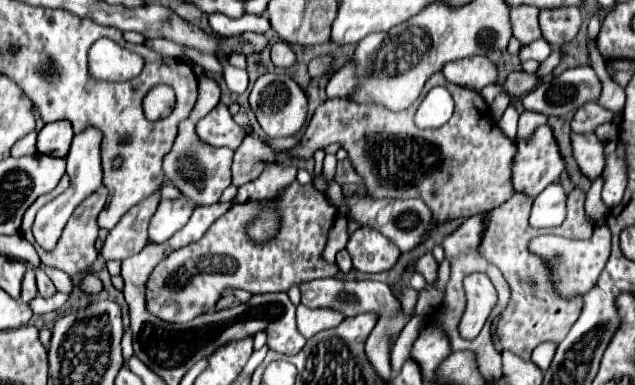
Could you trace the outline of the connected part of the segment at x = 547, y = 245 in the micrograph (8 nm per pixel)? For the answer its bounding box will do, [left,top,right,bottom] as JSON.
[529,224,611,298]

